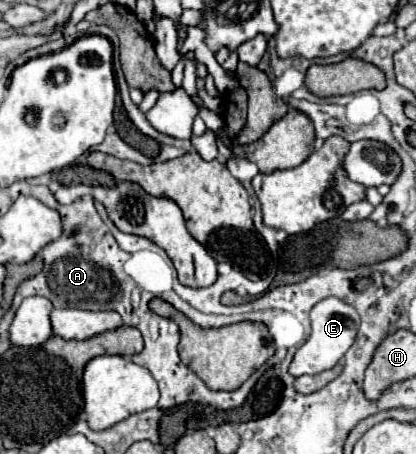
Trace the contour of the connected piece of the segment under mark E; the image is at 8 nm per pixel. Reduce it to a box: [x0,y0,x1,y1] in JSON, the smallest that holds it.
[289,297,359,377]

